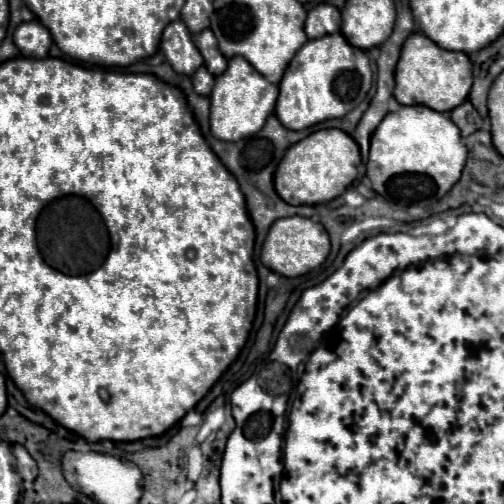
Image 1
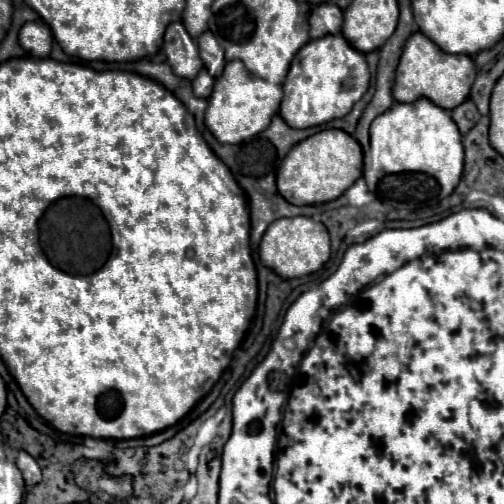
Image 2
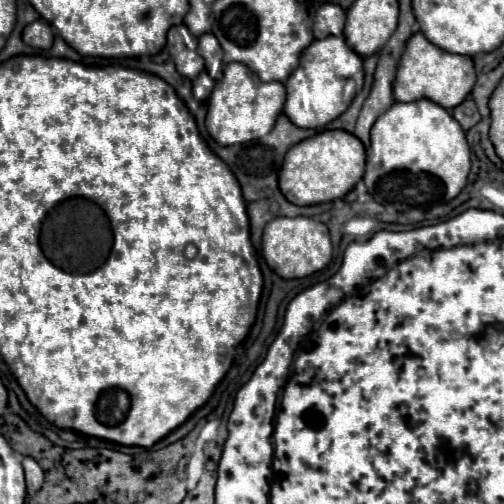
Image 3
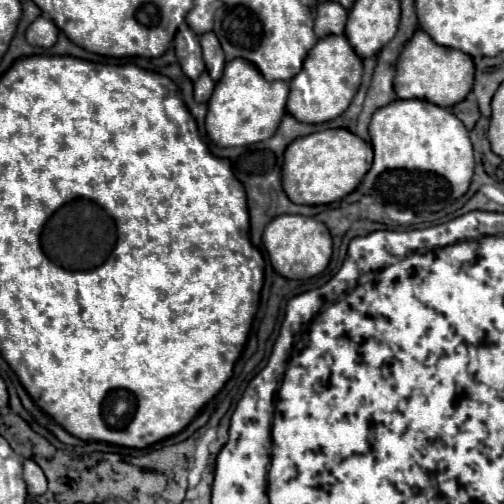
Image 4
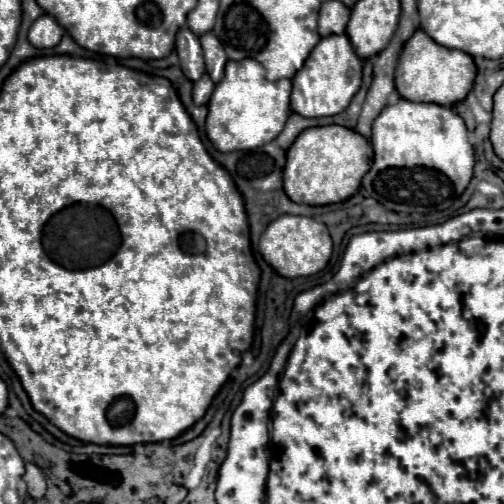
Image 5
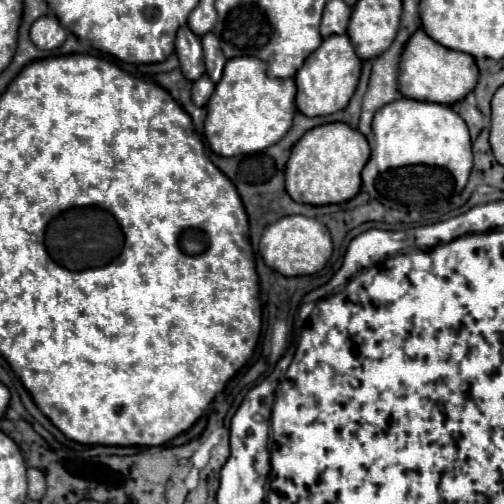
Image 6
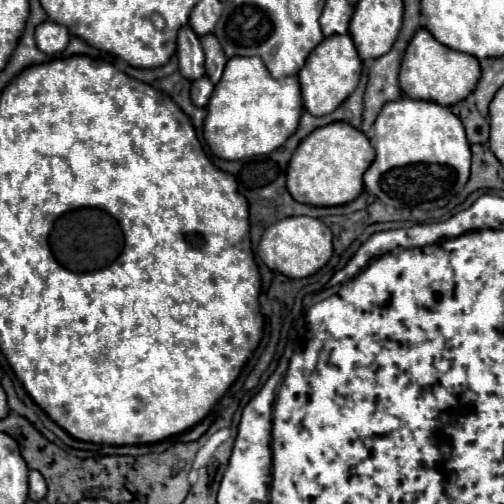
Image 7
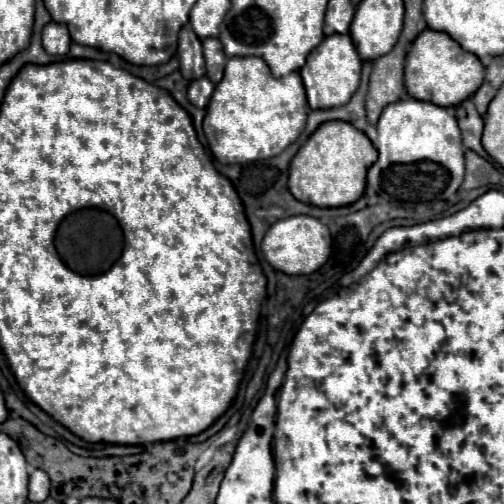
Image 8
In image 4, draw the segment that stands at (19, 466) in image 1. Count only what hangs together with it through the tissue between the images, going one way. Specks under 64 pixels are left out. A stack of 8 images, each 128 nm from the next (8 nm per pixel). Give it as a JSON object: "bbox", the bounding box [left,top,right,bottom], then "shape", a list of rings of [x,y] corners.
{"bbox":[24,460,46,496],"shape":[[[24,460],[24,480],[30,496],[40,496],[46,492],[46,476],[34,460]]]}

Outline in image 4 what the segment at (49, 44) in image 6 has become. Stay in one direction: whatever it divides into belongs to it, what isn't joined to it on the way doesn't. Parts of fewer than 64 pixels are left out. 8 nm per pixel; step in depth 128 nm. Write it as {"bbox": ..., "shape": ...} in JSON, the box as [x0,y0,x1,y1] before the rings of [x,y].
{"bbox":[26,16,58,48],"shape":[[[48,16],[36,18],[26,30],[26,40],[32,46],[50,48],[50,46],[54,46],[56,38],[58,38],[58,28],[56,28],[56,24],[52,24],[52,20]]]}

